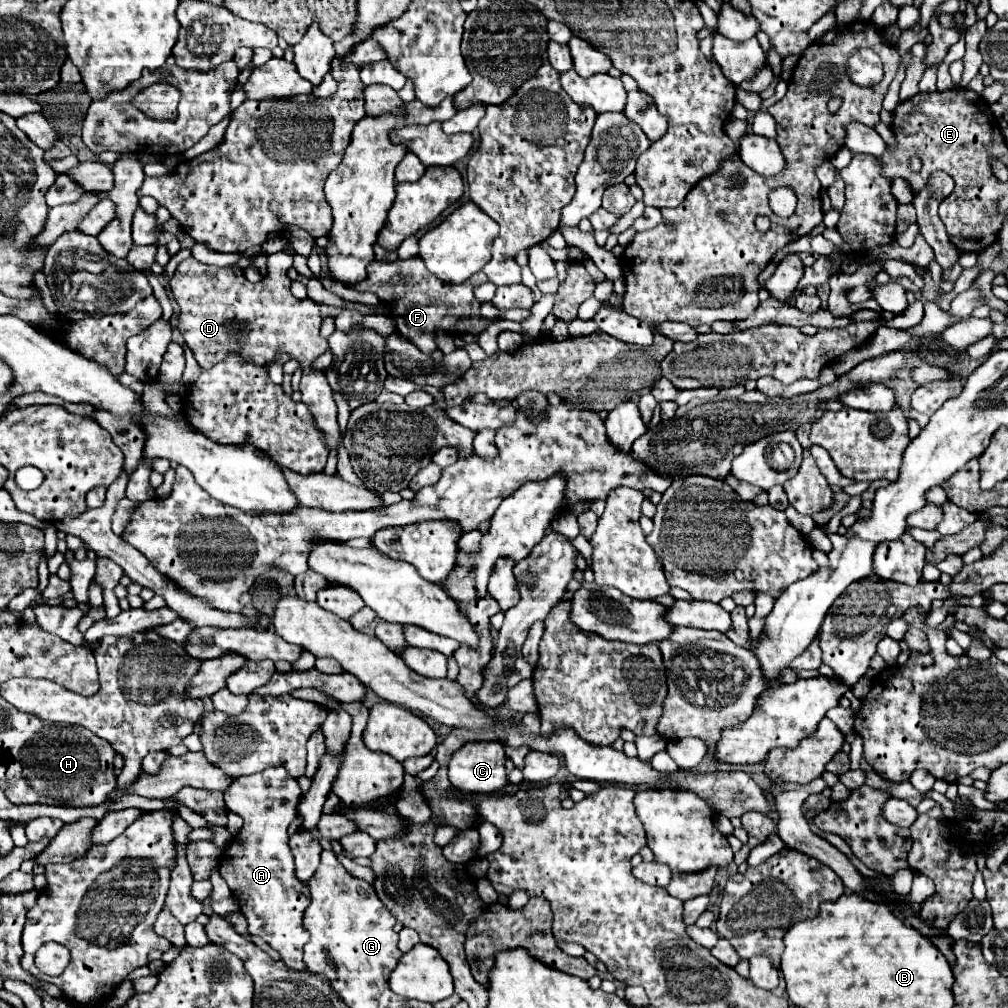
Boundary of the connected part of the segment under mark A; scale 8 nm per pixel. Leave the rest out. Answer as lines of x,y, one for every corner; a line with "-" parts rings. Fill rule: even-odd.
271,767
251,777
239,777
239,781
233,781
225,791
225,805
229,811
237,813
243,819
243,829
231,839
219,863
219,873
227,881
229,889
233,891
239,903
241,913
249,923
249,933
261,937
275,951
279,951
283,957
283,963
289,969
305,969
303,945
309,941
309,933
303,927
303,913
311,903
311,895
309,895
309,887
295,877
295,865
293,865
291,849
287,845
289,841
287,827
299,813
297,807
301,803
301,797
303,797
303,791
297,779
293,779
283,767

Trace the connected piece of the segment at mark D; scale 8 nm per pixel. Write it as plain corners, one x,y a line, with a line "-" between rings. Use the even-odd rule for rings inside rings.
281,251
272,254
268,258
265,279
259,283
249,283
243,277
243,271
237,267
213,267
199,263
195,257
181,261
171,279
173,299
179,305
177,329
203,369
211,369
235,349
239,349
239,353
247,353
247,357
251,357
251,361
257,365
269,365
281,353
297,359
303,371
303,403
309,407
315,429
325,435
325,445
331,451
337,449
341,439
337,405
323,373
311,369
311,363
327,351
327,339
319,335
319,305
309,299
299,301
291,297
287,271
292,266
293,255
290,253

